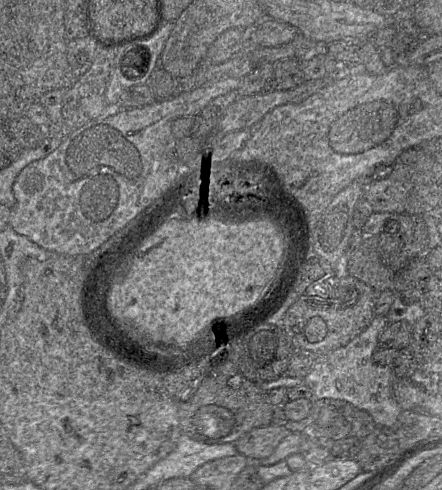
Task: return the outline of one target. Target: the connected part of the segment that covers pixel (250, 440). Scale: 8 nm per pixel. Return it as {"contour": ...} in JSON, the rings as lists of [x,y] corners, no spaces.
{"contour":[[[270,424],[255,428],[234,442],[238,453],[247,457],[251,462],[259,462],[269,457],[280,442],[291,432],[283,426]]]}

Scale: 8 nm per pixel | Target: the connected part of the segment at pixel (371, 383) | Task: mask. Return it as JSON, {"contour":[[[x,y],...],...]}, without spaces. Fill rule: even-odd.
{"contour":[[[375,316],[369,326],[347,345],[316,356],[310,372],[304,377],[306,384],[320,399],[343,400],[367,412],[377,427],[395,427],[403,411],[393,396],[396,376],[390,366],[376,364],[373,354],[379,348],[378,339],[389,324],[386,316]]]}

